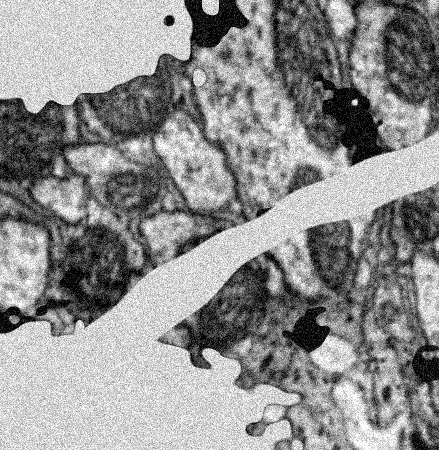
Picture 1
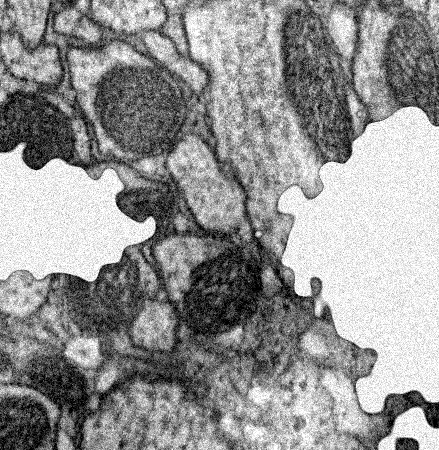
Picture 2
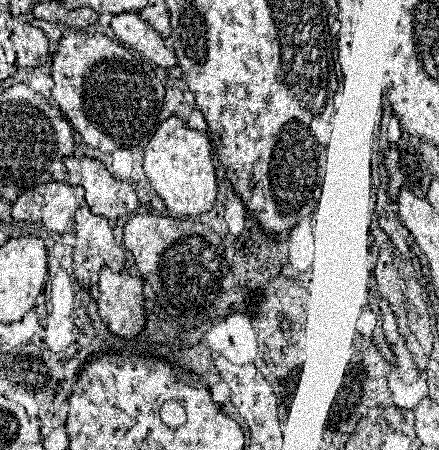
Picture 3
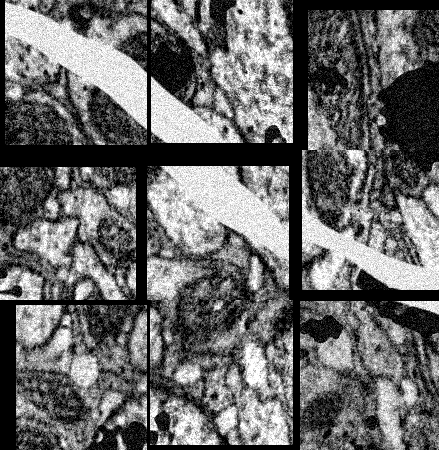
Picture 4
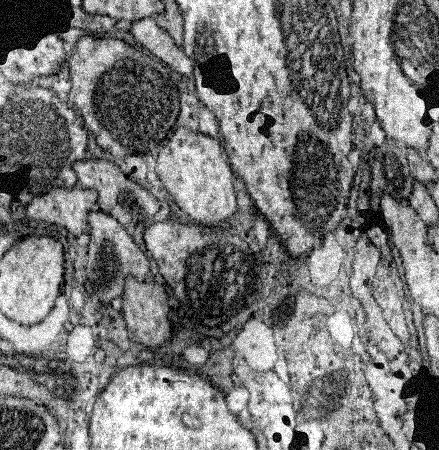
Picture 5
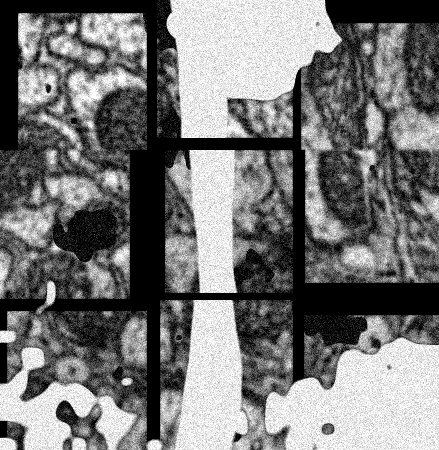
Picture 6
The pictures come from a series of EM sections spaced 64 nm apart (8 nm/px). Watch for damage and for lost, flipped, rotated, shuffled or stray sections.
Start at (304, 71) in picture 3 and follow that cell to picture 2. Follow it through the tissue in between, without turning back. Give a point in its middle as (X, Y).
(276, 100)

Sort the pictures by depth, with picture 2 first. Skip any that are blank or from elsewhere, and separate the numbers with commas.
2, 1, 6, 4, 5, 3

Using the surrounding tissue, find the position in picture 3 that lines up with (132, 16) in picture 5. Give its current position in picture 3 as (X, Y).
(115, 13)

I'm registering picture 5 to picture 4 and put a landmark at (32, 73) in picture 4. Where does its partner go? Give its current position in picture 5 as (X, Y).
(34, 67)

